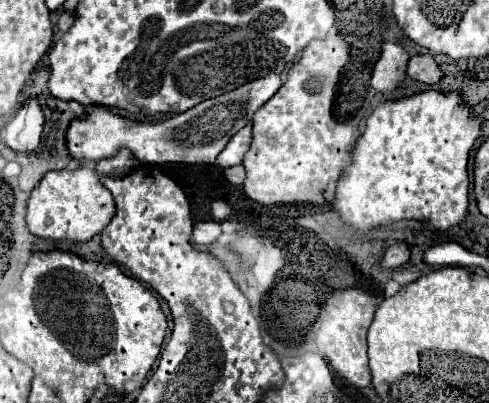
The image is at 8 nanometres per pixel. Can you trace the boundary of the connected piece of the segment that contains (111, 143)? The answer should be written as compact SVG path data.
M269 72L263 78L239 86L237 90L205 100L183 114L147 124L121 118L113 114L111 108L91 106L85 110L85 120L71 122L67 148L73 152L71 156L81 162L97 162L113 156L119 148L129 148L141 162L149 164L215 164L217 154L225 148L233 134L253 120L253 114L281 88L281 84L281 76L277 72Z

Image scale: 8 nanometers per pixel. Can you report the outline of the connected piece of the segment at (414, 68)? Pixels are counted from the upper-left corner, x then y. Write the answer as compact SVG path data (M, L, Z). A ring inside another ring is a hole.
M417 54L409 60L409 68L407 68L407 74L417 80L417 82L423 82L427 86L433 86L433 84L439 84L439 80L443 78L443 72L439 70L437 62L433 60L433 56L425 56L425 54Z

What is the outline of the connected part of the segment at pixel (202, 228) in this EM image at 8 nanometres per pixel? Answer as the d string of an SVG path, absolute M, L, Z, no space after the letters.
M215 220L199 222L199 224L193 228L191 242L195 242L195 244L211 244L211 242L217 240L219 234L221 234L221 224L219 224L219 222L215 222Z

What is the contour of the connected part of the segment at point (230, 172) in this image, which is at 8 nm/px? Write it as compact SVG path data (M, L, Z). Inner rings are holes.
M241 164L227 168L223 174L225 174L225 180L227 180L227 182L231 182L233 186L241 186L241 184L243 184L243 180L245 180L245 168L243 168Z

